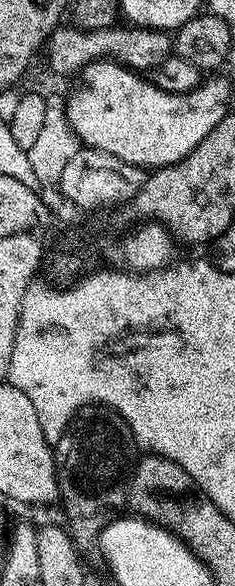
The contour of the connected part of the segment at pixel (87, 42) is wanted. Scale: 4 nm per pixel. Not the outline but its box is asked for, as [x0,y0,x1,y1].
[47,24,173,75]

